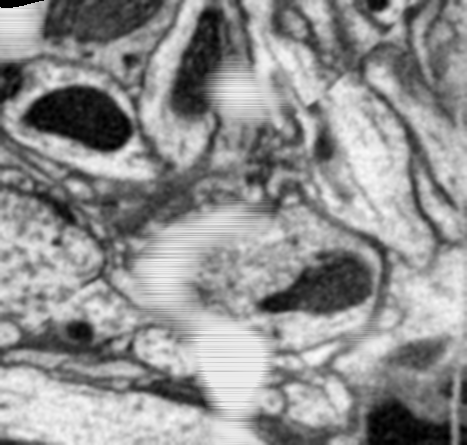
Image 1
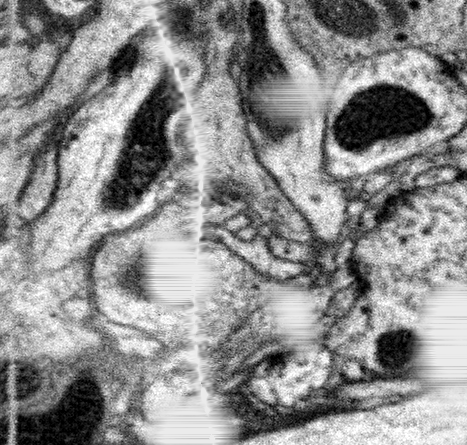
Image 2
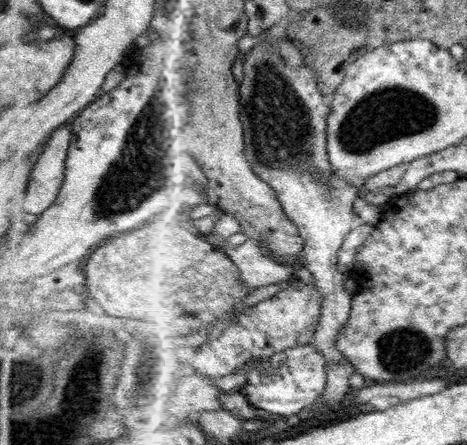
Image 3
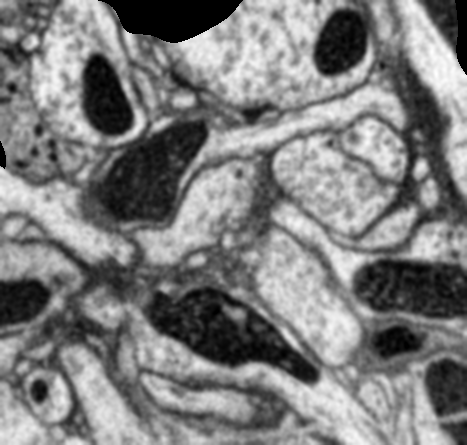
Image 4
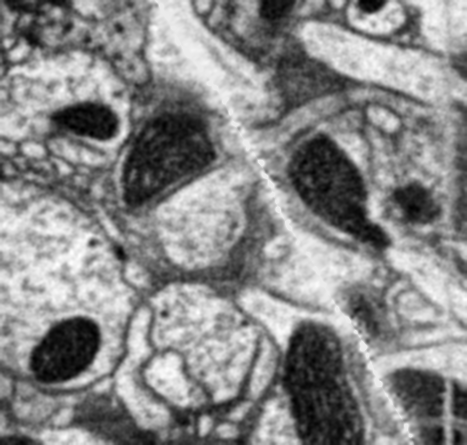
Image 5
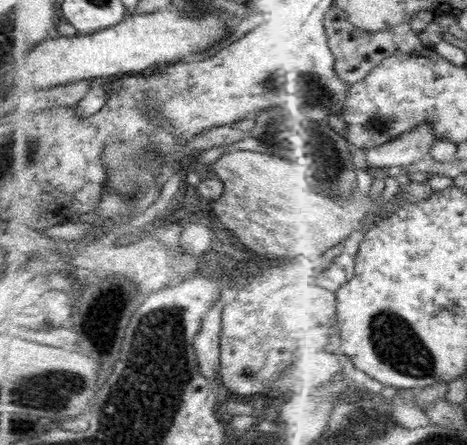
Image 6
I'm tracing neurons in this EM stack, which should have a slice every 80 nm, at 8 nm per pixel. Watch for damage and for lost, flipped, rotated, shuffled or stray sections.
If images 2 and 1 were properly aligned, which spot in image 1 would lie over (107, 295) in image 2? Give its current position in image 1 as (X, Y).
(368, 303)

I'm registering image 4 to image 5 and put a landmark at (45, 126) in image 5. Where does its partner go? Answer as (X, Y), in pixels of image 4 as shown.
(106, 55)

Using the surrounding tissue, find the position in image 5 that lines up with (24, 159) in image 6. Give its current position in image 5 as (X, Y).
(443, 163)

